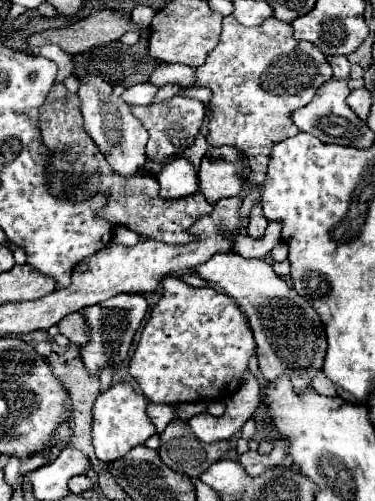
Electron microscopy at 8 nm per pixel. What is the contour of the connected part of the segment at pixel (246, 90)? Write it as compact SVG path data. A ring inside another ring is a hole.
M224 16L222 26L224 28L218 46L214 48L214 52L210 52L204 66L196 68L196 80L192 84L196 88L208 88L212 92L212 98L206 102L206 106L210 108L208 144L234 146L246 156L252 172L266 172L272 146L300 132L292 122L292 112L306 106L314 98L316 90L332 78L332 68L326 56L314 44L296 40L292 36L292 26L278 18L268 18L260 26L246 28L238 24L234 16Z

